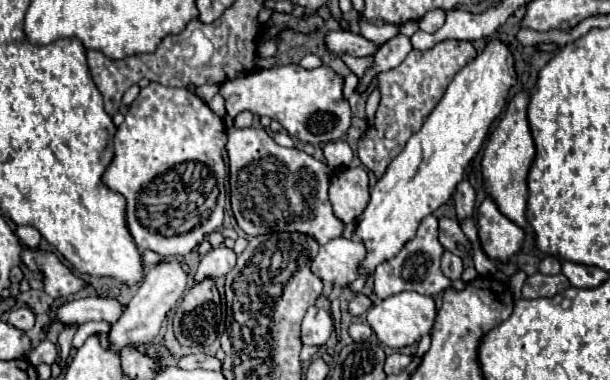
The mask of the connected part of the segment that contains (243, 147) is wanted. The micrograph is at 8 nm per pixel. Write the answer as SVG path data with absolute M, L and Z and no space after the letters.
M229 129L229 183L231 207L239 227L247 235L267 235L277 231L311 235L319 245L343 233L343 223L333 215L327 199L331 169L299 149L277 145L265 129Z

